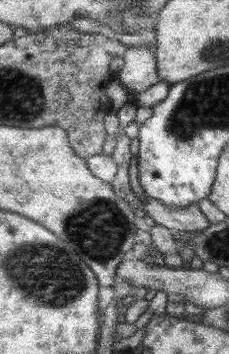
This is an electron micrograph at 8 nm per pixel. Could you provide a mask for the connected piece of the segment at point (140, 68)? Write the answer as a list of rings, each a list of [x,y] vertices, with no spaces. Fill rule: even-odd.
[[[127,46],[126,51],[123,52],[122,60],[124,61],[123,66],[115,73],[115,77],[121,82],[121,85],[131,93],[132,100],[130,100],[130,102],[133,102],[134,97],[138,93],[145,91],[145,89],[159,80],[155,69],[154,54],[149,52],[147,48],[144,48],[144,46]]]

